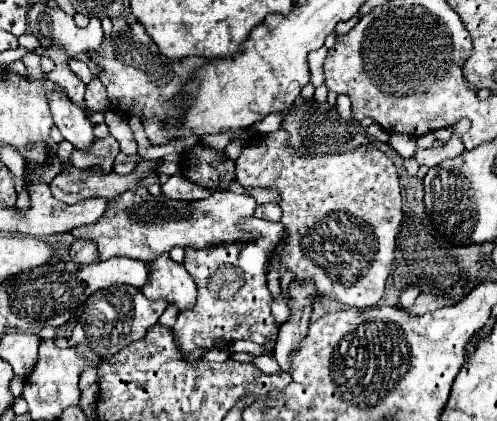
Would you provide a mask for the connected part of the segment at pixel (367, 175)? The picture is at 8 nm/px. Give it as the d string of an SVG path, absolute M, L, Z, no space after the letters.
M279 128L271 134L255 136L245 144L241 156L235 160L235 176L245 188L275 188L281 196L281 224L285 228L279 244L281 276L289 270L299 284L311 280L315 284L317 300L329 298L351 308L371 308L381 300L389 270L395 262L395 240L403 220L397 168L381 150L369 146L341 154L305 156L301 150L289 146L289 132Z

